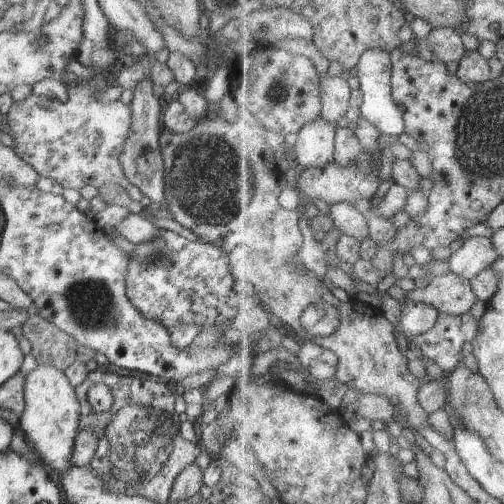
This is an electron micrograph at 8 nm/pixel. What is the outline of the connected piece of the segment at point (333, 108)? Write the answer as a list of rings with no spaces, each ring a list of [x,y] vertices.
[[[324,73],[322,76],[323,84],[323,101],[324,110],[323,116],[329,121],[337,123],[340,118],[344,118],[353,106],[351,100],[353,99],[352,86],[348,79],[342,75],[332,76]]]

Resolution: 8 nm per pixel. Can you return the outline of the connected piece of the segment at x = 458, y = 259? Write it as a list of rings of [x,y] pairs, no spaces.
[[[472,237],[464,242],[451,258],[453,272],[467,279],[475,279],[500,258],[500,251],[492,237]]]

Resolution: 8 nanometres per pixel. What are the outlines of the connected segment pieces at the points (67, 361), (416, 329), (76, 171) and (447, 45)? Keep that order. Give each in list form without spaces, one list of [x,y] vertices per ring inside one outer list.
[[[40,315],[28,317],[21,332],[30,341],[31,354],[38,365],[53,365],[65,371],[76,361],[76,349],[80,345],[77,340]]]
[[[410,301],[402,310],[399,328],[407,338],[432,330],[440,320],[440,310],[427,302]]]
[[[77,78],[66,85],[68,100],[62,102],[47,95],[29,95],[21,101],[14,101],[11,109],[5,114],[6,132],[13,138],[15,153],[34,168],[40,177],[46,177],[58,182],[63,188],[80,190],[84,186],[94,186],[100,189],[108,184],[121,186],[126,190],[131,200],[140,201],[143,194],[139,188],[128,182],[119,161],[119,154],[129,133],[131,123],[131,107],[121,101],[99,101],[96,94],[100,92],[93,80]]]
[[[435,27],[431,32],[429,44],[433,54],[442,62],[460,62],[468,52],[462,40],[462,32],[448,27]]]

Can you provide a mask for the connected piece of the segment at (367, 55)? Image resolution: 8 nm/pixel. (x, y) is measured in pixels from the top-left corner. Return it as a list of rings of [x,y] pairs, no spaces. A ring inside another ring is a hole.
[[[384,49],[371,50],[364,53],[358,62],[359,89],[364,92],[365,101],[360,107],[362,116],[371,120],[388,139],[405,139],[407,120],[404,111],[396,102],[393,94],[393,72],[395,69],[391,52]]]

